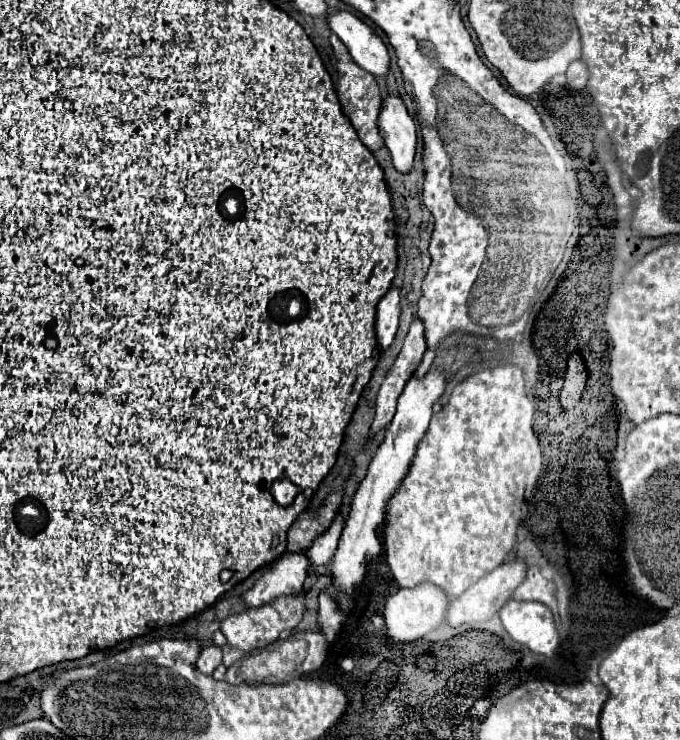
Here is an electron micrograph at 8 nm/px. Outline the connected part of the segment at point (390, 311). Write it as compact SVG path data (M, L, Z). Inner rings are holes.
M391 286L389 292L377 304L375 330L377 330L377 340L379 340L381 348L389 348L393 338L395 338L395 332L397 332L397 326L399 326L399 314L401 314L399 300L401 300L399 288Z

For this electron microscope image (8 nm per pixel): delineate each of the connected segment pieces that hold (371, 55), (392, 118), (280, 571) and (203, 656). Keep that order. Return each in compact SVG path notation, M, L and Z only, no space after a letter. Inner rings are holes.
M333 12L329 18L329 28L347 46L351 58L369 74L387 78L391 70L391 56L383 38L361 18L351 12Z
M389 96L383 100L383 112L379 114L379 134L393 156L395 168L403 174L409 174L413 170L417 152L417 128L401 98Z
M287 554L245 594L247 606L263 606L277 596L299 592L307 578L307 566L309 564L303 554Z
M219 646L203 648L199 654L199 660L197 660L197 670L201 674L213 674L213 670L221 664L221 656L223 656L223 652Z

